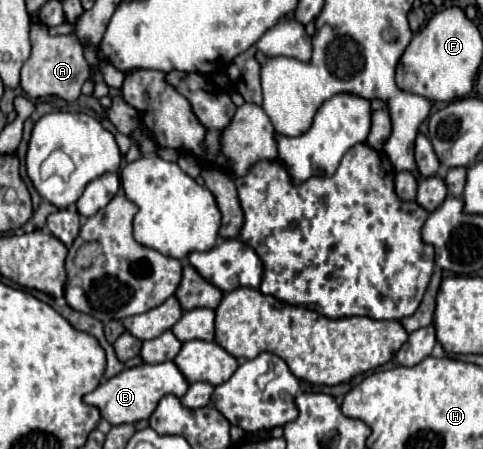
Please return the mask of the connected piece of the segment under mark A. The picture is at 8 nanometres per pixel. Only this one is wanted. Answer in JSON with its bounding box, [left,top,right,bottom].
[20,22,90,100]

